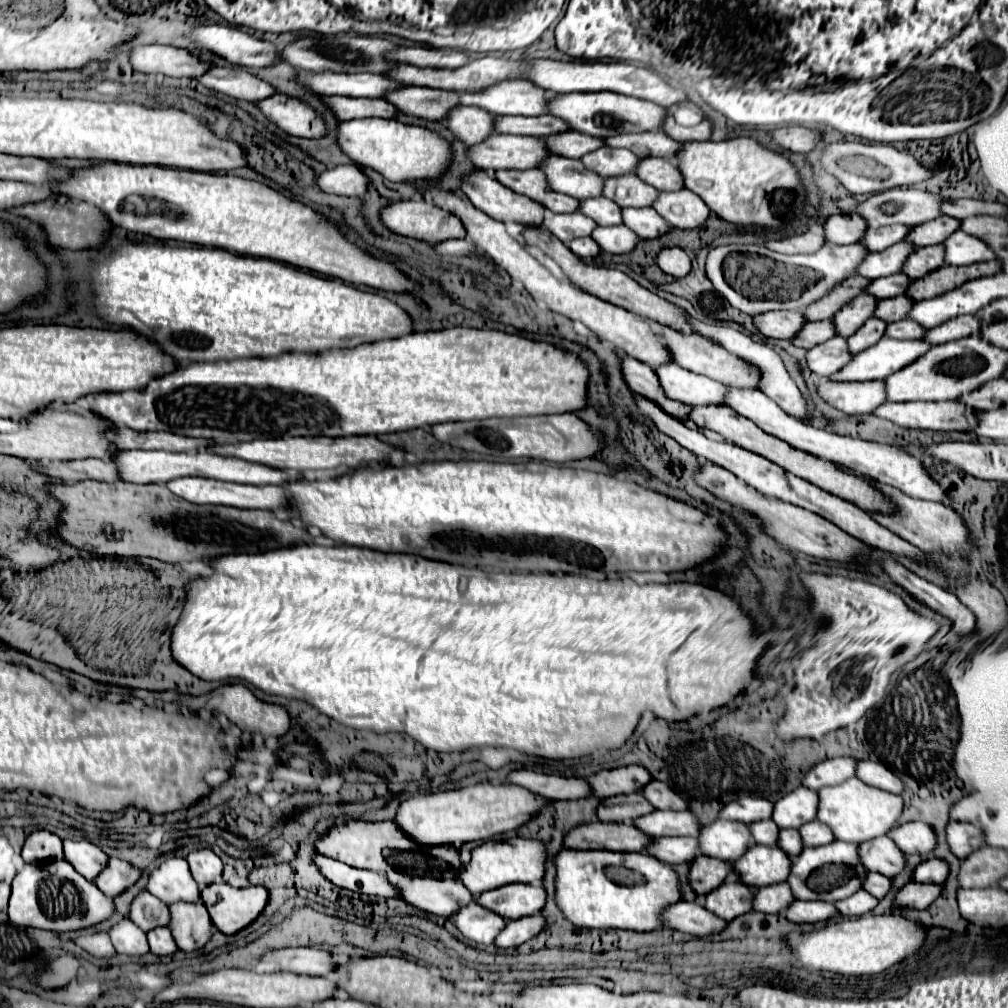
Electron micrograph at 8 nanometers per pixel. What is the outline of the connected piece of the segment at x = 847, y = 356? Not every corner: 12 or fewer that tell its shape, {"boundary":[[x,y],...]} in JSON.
{"boundary":[[834,337],[806,355],[808,367],[830,377],[852,361],[844,337]]}

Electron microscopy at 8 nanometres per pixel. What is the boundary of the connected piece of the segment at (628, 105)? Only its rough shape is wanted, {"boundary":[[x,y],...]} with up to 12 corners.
{"boundary":[[562,93],[550,115],[594,137],[658,131],[666,109],[610,93]]}

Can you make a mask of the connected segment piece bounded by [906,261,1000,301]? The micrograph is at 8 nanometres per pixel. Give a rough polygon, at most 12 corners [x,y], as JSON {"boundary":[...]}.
{"boundary":[[1000,261],[940,267],[912,281],[914,301],[934,299],[966,281],[994,275]]}

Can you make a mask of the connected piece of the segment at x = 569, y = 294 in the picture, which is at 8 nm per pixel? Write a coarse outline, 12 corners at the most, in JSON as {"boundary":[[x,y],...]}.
{"boundary":[[438,187],[428,199],[538,305],[582,321],[602,341],[672,363],[646,319],[556,279],[504,223]]}

